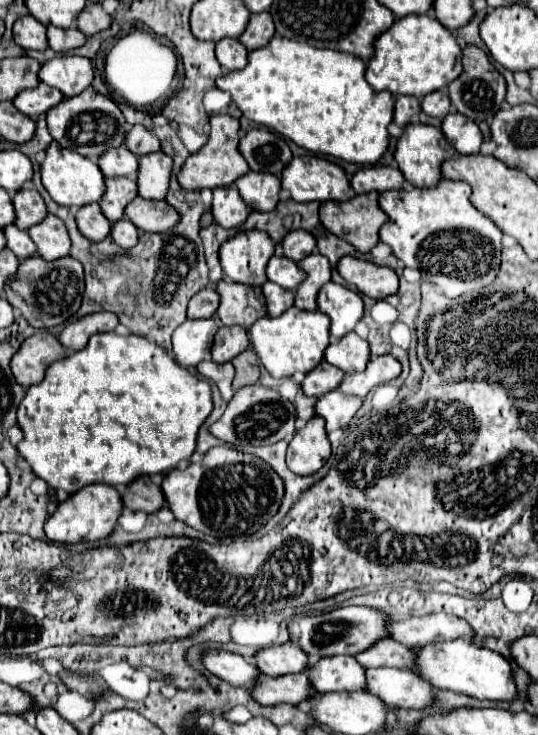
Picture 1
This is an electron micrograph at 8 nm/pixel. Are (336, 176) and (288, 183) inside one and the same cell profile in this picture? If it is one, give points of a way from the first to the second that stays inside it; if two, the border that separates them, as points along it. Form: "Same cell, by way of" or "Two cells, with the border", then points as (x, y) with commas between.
Same cell, by way of (331, 168), (298, 178)

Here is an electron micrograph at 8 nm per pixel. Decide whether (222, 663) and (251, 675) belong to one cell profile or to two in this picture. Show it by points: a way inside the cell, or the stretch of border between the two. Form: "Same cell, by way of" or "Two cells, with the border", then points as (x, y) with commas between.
Same cell, by way of (236, 664)

